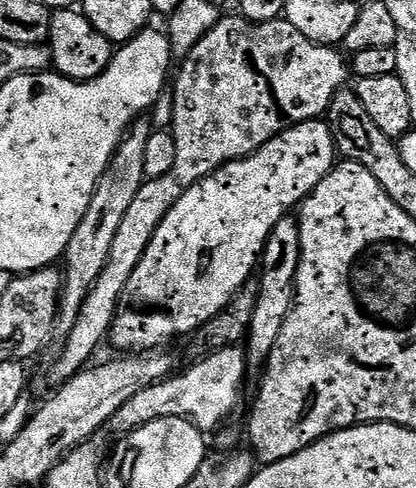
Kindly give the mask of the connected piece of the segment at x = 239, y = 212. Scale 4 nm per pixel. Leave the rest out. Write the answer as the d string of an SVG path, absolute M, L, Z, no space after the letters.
M317 119L304 121L300 125L291 125L285 133L280 133L272 141L267 141L257 153L252 153L248 157L240 157L236 161L227 161L217 173L211 173L209 177L204 177L198 183L194 183L194 187L190 187L190 191L186 191L186 195L182 195L182 199L178 199L178 203L174 203L174 207L170 207L166 219L162 219L162 223L158 223L156 234L150 239L150 243L146 247L138 267L134 267L134 275L130 275L130 283L126 283L126 291L122 291L122 299L118 299L118 307L116 308L116 314L112 320L110 330L110 345L112 341L113 347L120 349L116 351L124 355L156 351L161 347L167 346L164 345L167 341L172 341L175 337L182 336L183 333L185 335L195 333L209 319L217 316L231 303L232 297L248 281L253 280L254 274L258 269L260 254L264 252L264 244L268 242L270 231L274 231L274 227L282 218L289 216L303 202L305 197L310 196L314 192L318 187L318 183L322 183L322 179L337 164L337 161L336 140L332 134L332 128L328 126L327 120Z

